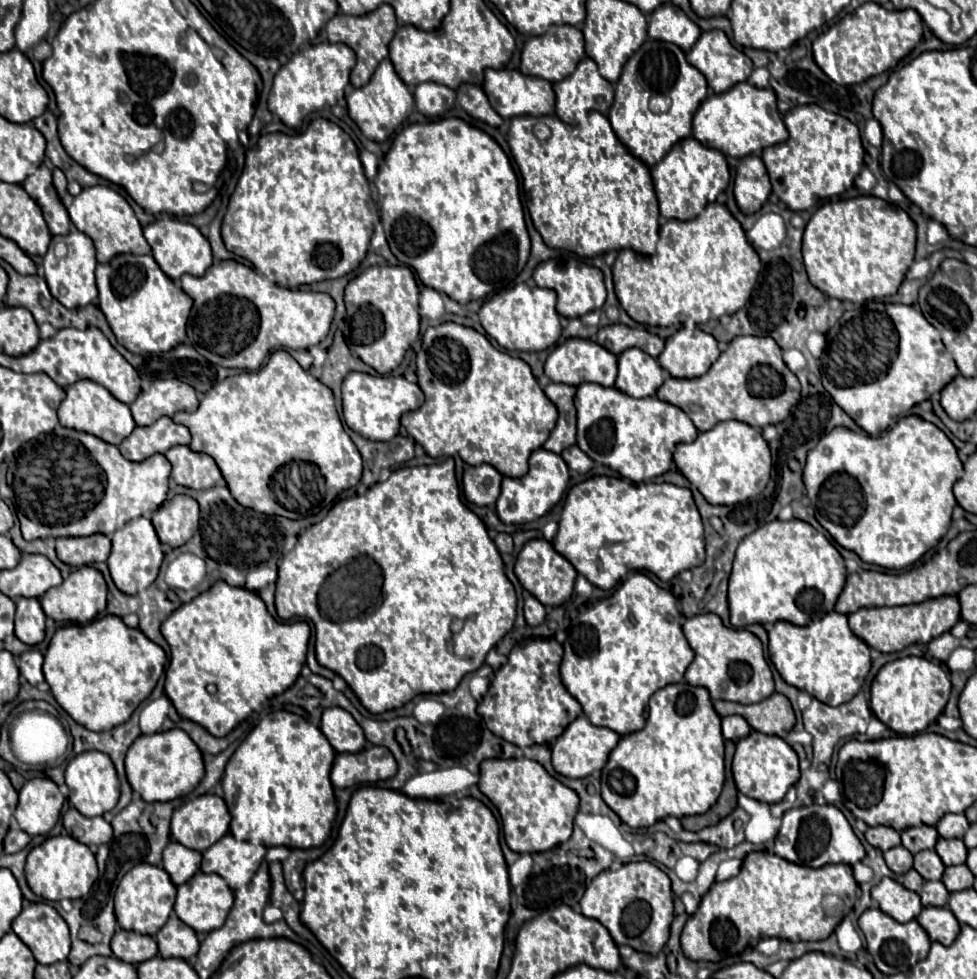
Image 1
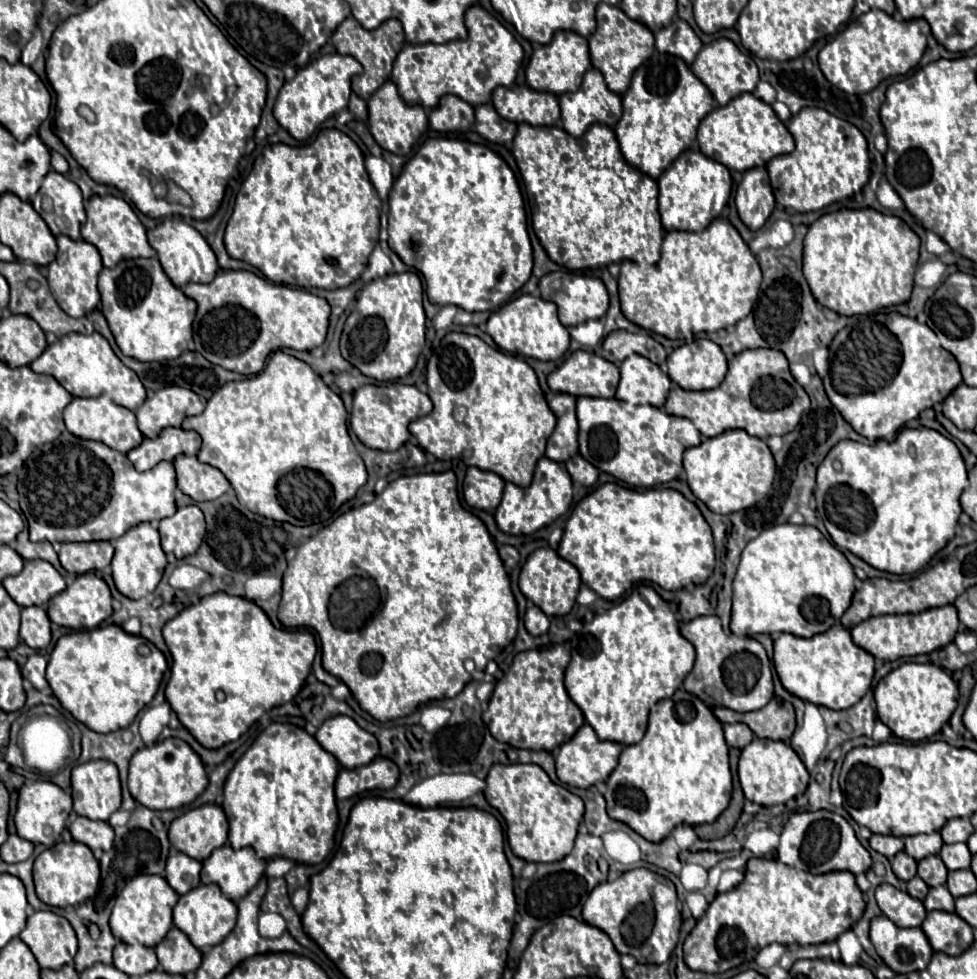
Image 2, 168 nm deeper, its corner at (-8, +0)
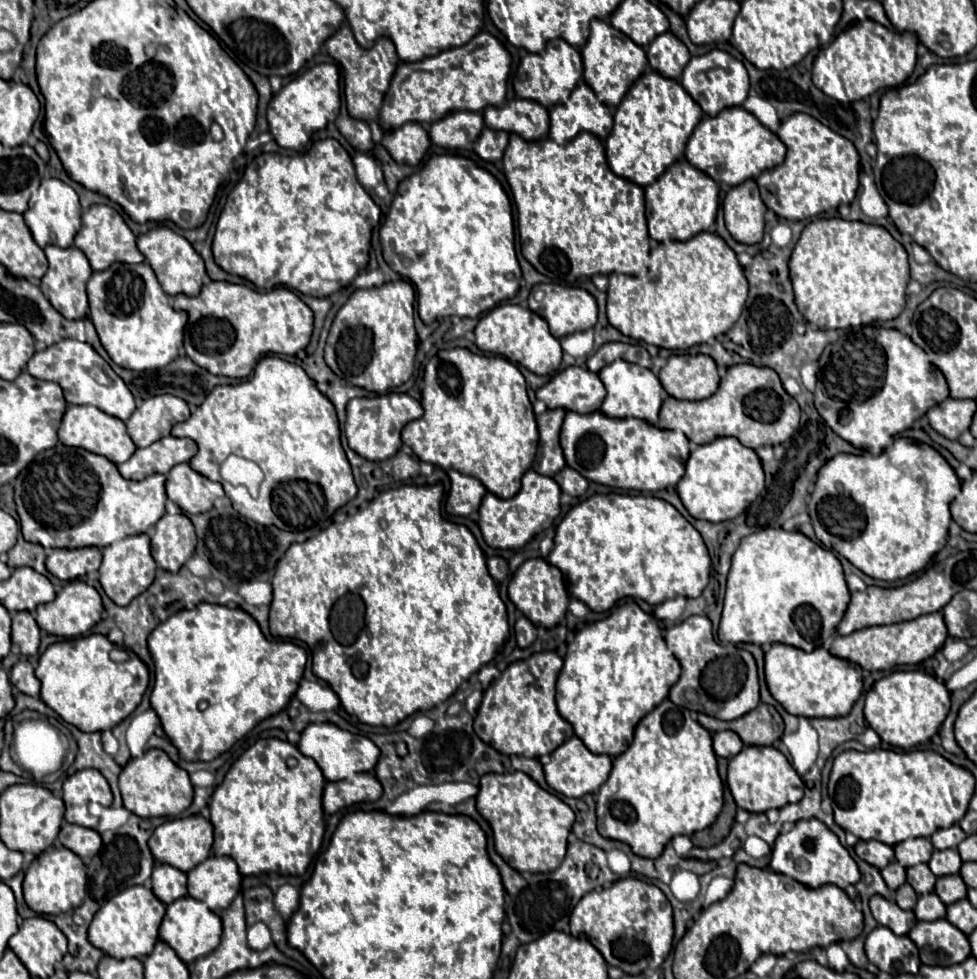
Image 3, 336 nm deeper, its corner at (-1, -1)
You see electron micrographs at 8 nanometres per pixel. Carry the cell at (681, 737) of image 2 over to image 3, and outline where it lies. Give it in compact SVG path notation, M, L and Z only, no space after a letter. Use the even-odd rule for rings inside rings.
M663 700L655 710L651 710L651 712L637 724L637 728L635 728L635 738L633 738L631 746L629 746L623 754L619 754L617 758L613 758L613 770L611 770L607 782L601 786L601 790L599 790L599 794L597 794L597 830L601 832L601 836L605 836L605 838L609 838L609 840L625 842L625 844L631 848L631 852L633 852L635 856L649 856L649 858L653 858L653 856L661 856L663 848L667 846L667 842L669 842L673 836L677 836L677 834L691 836L691 834L695 834L695 832L705 830L707 826L711 826L711 824L715 822L715 818L717 818L721 806L723 806L723 782L721 782L721 778L719 778L719 774L717 774L717 756L715 756L713 746L711 746L711 734L709 734L701 724L697 724L697 722L689 716L689 710L687 710L687 708L679 708L679 706L675 706L671 700Z

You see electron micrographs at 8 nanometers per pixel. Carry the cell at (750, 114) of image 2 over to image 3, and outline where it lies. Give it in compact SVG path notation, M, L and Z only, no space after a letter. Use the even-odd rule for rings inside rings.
M733 106L725 108L717 118L707 116L697 124L687 142L685 158L717 184L737 186L745 180L755 180L769 168L779 166L785 160L785 146L751 112L741 106Z

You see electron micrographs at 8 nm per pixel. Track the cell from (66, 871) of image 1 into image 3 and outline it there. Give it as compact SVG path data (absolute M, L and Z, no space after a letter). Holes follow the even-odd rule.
M51 848L39 854L27 868L23 880L23 896L33 912L55 916L81 906L83 896L86 896L85 884L87 884L87 874L81 858L67 848Z

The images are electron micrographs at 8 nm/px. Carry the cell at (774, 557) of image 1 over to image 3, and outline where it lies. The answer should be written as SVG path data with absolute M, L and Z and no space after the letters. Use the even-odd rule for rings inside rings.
M765 528L765 530L759 530L747 538L741 540L739 548L735 550L733 554L733 564L731 564L731 570L729 570L729 576L727 576L727 592L725 592L725 606L723 606L723 616L721 616L721 624L719 624L719 640L721 642L731 642L731 644L739 644L739 642L749 642L749 644L773 644L773 642L779 642L779 644L787 644L787 646L795 646L799 650L805 650L805 652L813 652L815 648L821 648L825 644L825 640L829 636L833 636L837 632L837 624L841 622L845 610L847 610L847 604L849 604L849 588L847 588L847 582L843 578L843 566L841 562L837 560L837 556L815 544L813 540L809 540L807 536L803 536L801 532L787 532L783 528Z

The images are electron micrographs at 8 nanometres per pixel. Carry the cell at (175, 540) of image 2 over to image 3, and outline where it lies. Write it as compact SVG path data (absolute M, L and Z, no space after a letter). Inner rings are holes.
M165 514L149 532L153 560L167 572L179 572L179 568L195 554L195 528L183 514Z

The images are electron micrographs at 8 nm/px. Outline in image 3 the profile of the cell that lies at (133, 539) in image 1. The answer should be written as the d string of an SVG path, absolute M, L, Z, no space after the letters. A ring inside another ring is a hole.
M139 534L139 536L127 536L123 538L119 544L111 544L107 548L101 550L103 552L103 562L99 568L99 582L105 590L105 594L117 604L117 606L125 606L129 604L135 596L143 594L153 578L155 578L155 570L157 564L151 556L151 548L149 548L149 536L147 534Z

